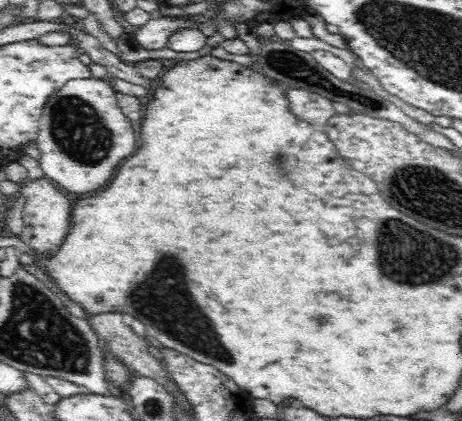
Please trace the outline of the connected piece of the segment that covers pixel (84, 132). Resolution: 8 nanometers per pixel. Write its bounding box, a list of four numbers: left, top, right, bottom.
[36,78,136,196]

